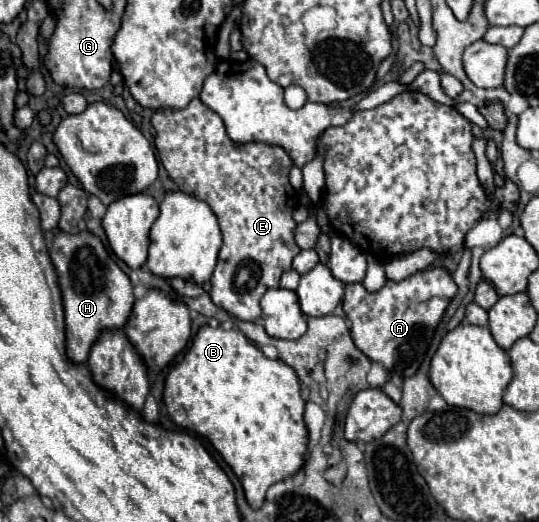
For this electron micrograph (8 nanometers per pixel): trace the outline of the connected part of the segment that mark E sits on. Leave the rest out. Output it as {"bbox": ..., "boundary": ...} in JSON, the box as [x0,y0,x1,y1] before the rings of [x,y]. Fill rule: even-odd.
{"bbox":[151,99,301,321],"boundary":[[[193,99],[185,109],[155,109],[155,111],[153,111],[153,117],[151,117],[151,125],[155,127],[155,133],[157,133],[157,135],[155,135],[155,149],[159,151],[159,159],[161,159],[163,167],[167,169],[169,177],[179,185],[181,191],[193,193],[195,197],[207,201],[209,207],[213,209],[213,213],[215,213],[217,219],[219,219],[219,227],[221,227],[221,233],[223,233],[223,247],[221,247],[221,251],[219,251],[217,267],[215,267],[215,271],[213,271],[213,275],[211,275],[211,299],[213,299],[213,303],[219,305],[221,309],[225,309],[227,313],[235,315],[235,317],[241,319],[241,321],[255,321],[255,319],[259,319],[259,317],[261,317],[259,299],[263,297],[263,293],[265,293],[267,289],[279,287],[279,277],[281,277],[281,273],[287,271],[287,269],[291,269],[293,257],[301,251],[301,249],[297,247],[297,243],[295,243],[295,227],[297,227],[297,225],[295,225],[295,221],[293,221],[293,217],[291,217],[293,209],[295,209],[297,203],[299,203],[299,193],[295,193],[295,189],[289,185],[289,169],[291,169],[291,165],[293,165],[291,157],[285,153],[283,147],[273,147],[273,145],[267,145],[267,143],[261,143],[261,141],[259,141],[259,143],[243,143],[241,147],[235,147],[235,143],[229,139],[229,135],[227,135],[227,131],[225,131],[223,119],[221,119],[215,111],[211,111],[205,103],[201,103],[201,99]]]}

